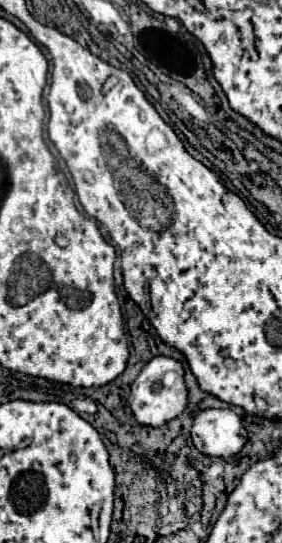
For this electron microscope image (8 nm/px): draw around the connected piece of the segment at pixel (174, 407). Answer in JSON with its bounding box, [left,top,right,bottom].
[131,357,187,427]

